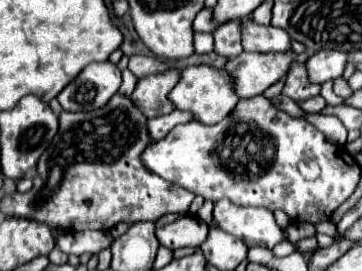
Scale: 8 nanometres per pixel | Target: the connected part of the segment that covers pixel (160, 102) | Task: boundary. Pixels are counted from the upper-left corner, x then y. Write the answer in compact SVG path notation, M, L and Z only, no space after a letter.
M169 68L164 73L140 78L130 98L146 118L170 114L174 110L174 104L168 100L168 92L176 86L178 80L180 80L180 72L173 68Z

